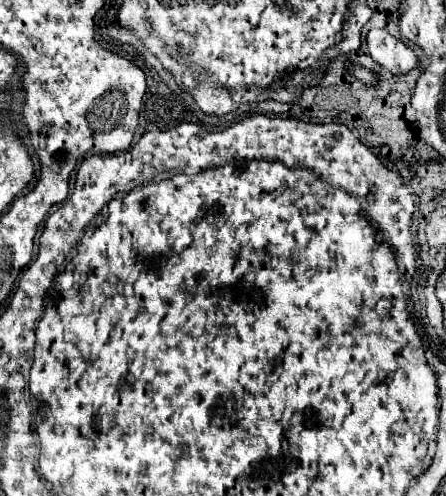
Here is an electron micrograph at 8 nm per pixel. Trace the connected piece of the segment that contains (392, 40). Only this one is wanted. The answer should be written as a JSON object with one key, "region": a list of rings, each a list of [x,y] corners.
{"region":[[[371,29],[367,35],[367,45],[371,57],[393,75],[401,75],[417,67],[417,55],[385,29]]]}

